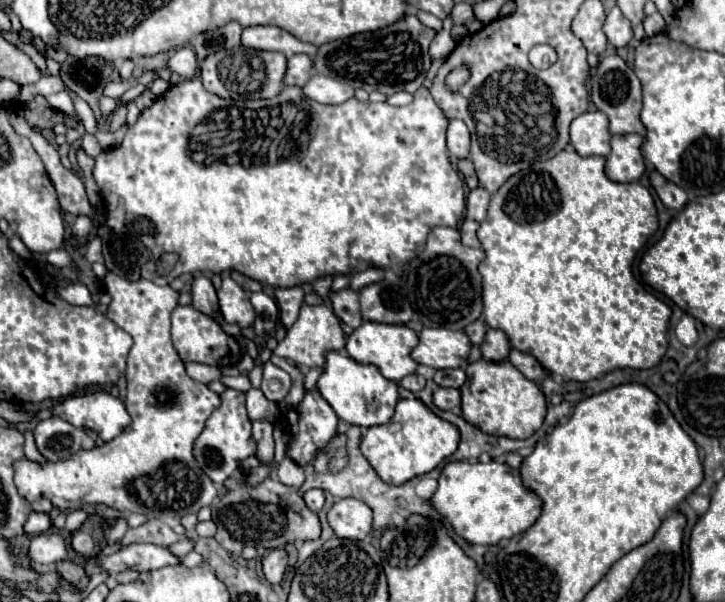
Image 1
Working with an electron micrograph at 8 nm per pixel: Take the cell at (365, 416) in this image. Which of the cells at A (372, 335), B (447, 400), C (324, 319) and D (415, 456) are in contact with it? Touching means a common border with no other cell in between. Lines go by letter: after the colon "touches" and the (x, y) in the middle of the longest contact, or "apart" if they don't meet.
A: touches (371, 364)
B: apart
C: touches (331, 351)
D: touches (391, 417)

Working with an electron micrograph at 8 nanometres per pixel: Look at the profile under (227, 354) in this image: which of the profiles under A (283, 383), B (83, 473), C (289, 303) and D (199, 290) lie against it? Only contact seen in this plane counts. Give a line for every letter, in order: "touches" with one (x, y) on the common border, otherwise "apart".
A: apart
B: touches (177, 352)
C: apart
D: touches (201, 311)

